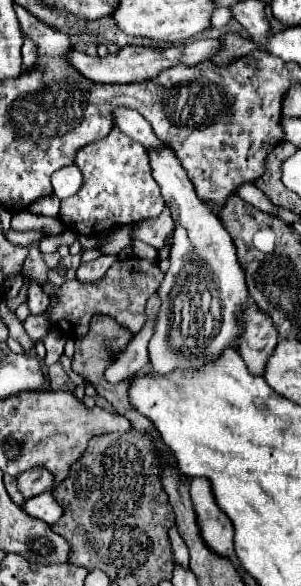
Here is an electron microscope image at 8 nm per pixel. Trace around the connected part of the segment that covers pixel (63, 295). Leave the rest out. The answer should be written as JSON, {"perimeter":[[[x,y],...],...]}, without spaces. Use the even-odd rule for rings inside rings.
{"perimeter":[[[136,256],[116,260],[106,276],[94,284],[94,288],[88,288],[88,284],[80,284],[78,280],[64,282],[56,292],[58,304],[52,310],[50,322],[58,326],[66,336],[84,336],[84,332],[88,332],[88,320],[94,314],[108,314],[126,326],[132,334],[138,334],[146,324],[146,300],[156,292],[162,278],[164,272],[156,262]]]}

